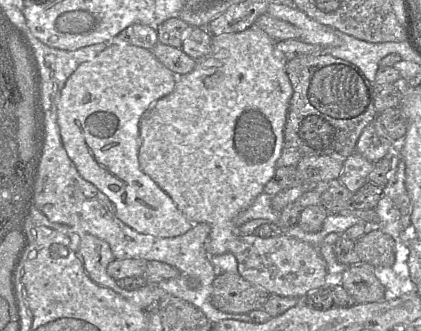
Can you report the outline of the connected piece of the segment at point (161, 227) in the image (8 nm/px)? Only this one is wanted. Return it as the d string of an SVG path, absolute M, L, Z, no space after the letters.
M113 41L94 59L82 63L67 79L60 95L57 122L64 148L79 174L97 187L113 203L118 218L142 234L159 238L180 236L193 223L178 209L139 165L139 123L144 112L158 99L170 94L178 75L166 68L148 49Z

